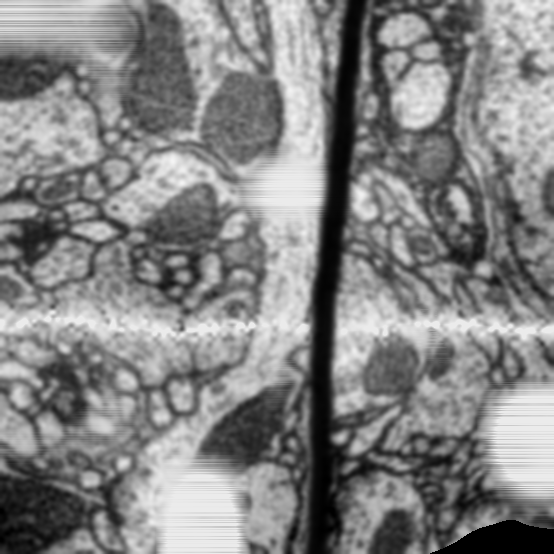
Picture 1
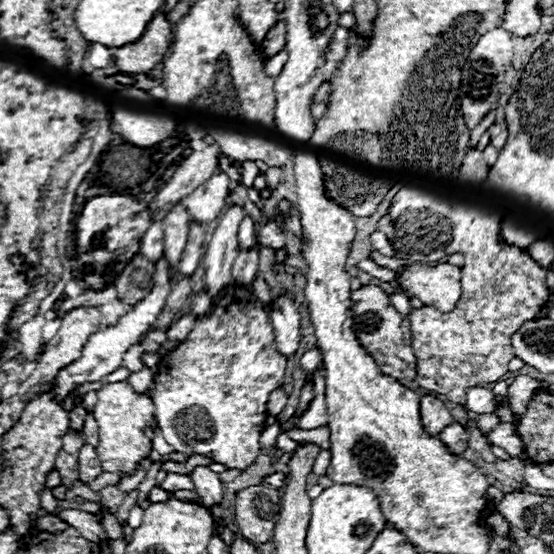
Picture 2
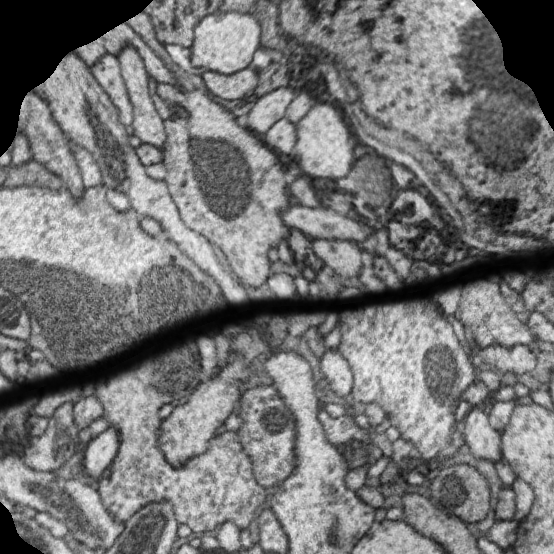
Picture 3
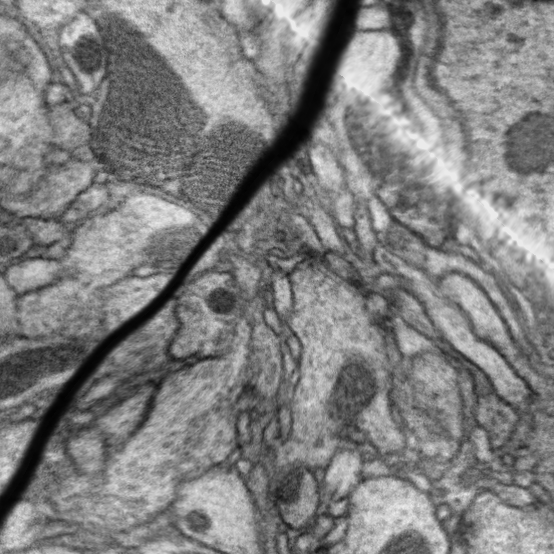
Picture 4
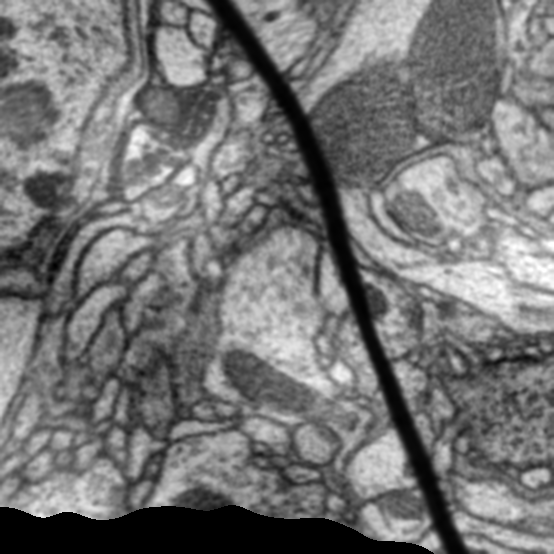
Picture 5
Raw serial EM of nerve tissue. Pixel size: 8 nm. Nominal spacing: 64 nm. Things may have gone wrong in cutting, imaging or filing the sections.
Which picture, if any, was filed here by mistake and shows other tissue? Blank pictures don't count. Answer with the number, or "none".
none

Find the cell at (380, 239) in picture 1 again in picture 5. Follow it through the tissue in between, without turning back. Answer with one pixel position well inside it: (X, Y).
(233, 156)

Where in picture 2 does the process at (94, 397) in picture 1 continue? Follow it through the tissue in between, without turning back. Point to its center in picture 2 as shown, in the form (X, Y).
(524, 387)

